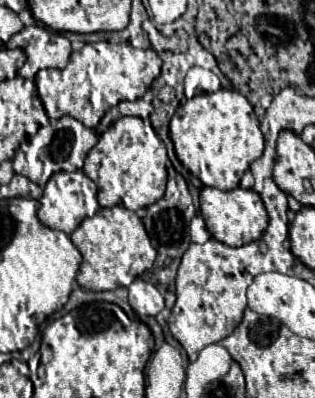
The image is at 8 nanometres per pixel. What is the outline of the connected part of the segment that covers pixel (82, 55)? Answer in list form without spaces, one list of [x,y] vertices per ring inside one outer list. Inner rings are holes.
[[[144,31],[139,32],[128,42],[113,43],[102,40],[102,42],[86,43],[82,50],[72,52],[70,64],[64,70],[60,70],[60,80],[64,86],[60,92],[56,88],[56,80],[44,78],[44,82],[40,84],[46,90],[44,92],[40,88],[46,114],[52,120],[62,118],[66,114],[66,116],[80,120],[86,128],[96,128],[100,118],[110,108],[114,108],[118,102],[142,98],[148,92],[154,78],[158,78],[160,66],[162,66],[162,60],[150,48],[147,34]],[[56,102],[58,102],[58,106],[56,106]]]

